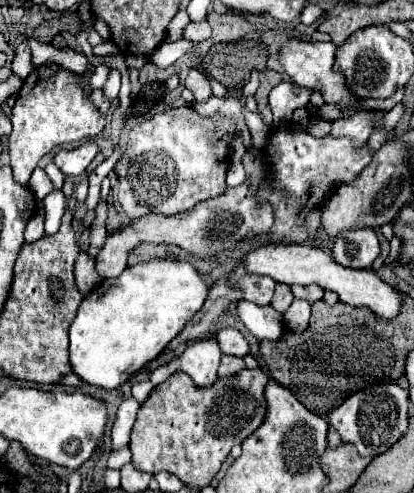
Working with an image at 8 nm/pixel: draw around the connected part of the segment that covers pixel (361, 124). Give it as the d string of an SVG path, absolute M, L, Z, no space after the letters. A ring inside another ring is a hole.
M369 110L369 112L357 112L355 116L351 118L339 118L333 122L333 128L331 128L331 134L333 136L351 136L353 144L357 148L361 148L363 144L367 144L371 132L373 132L373 118L375 114Z

